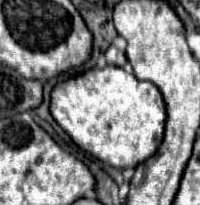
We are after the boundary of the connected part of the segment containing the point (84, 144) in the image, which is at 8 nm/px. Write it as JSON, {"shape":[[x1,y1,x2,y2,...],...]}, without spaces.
{"shape":[[112,65,56,85,50,111,78,147,116,169,136,167,152,157,162,141,166,119,158,87,148,81,138,81,132,73]]}

